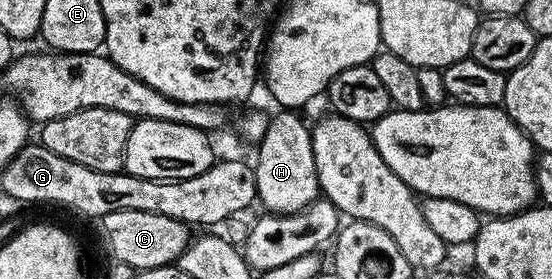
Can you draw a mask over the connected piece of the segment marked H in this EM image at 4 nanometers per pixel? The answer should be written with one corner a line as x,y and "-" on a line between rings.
281,109
270,116
263,138
258,142
258,162
255,166
258,200
265,211
273,215
290,215
302,211
319,199
319,186
314,162
311,127
291,109

